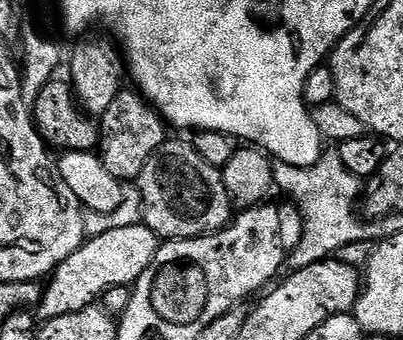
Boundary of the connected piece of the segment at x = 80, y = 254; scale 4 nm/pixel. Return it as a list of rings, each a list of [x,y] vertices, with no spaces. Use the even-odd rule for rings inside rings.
[[[143,223],[90,237],[52,273],[50,285],[45,286],[44,296],[36,308],[37,318],[48,322],[54,317],[68,316],[93,306],[110,288],[133,286],[149,268],[159,244],[159,236]]]

